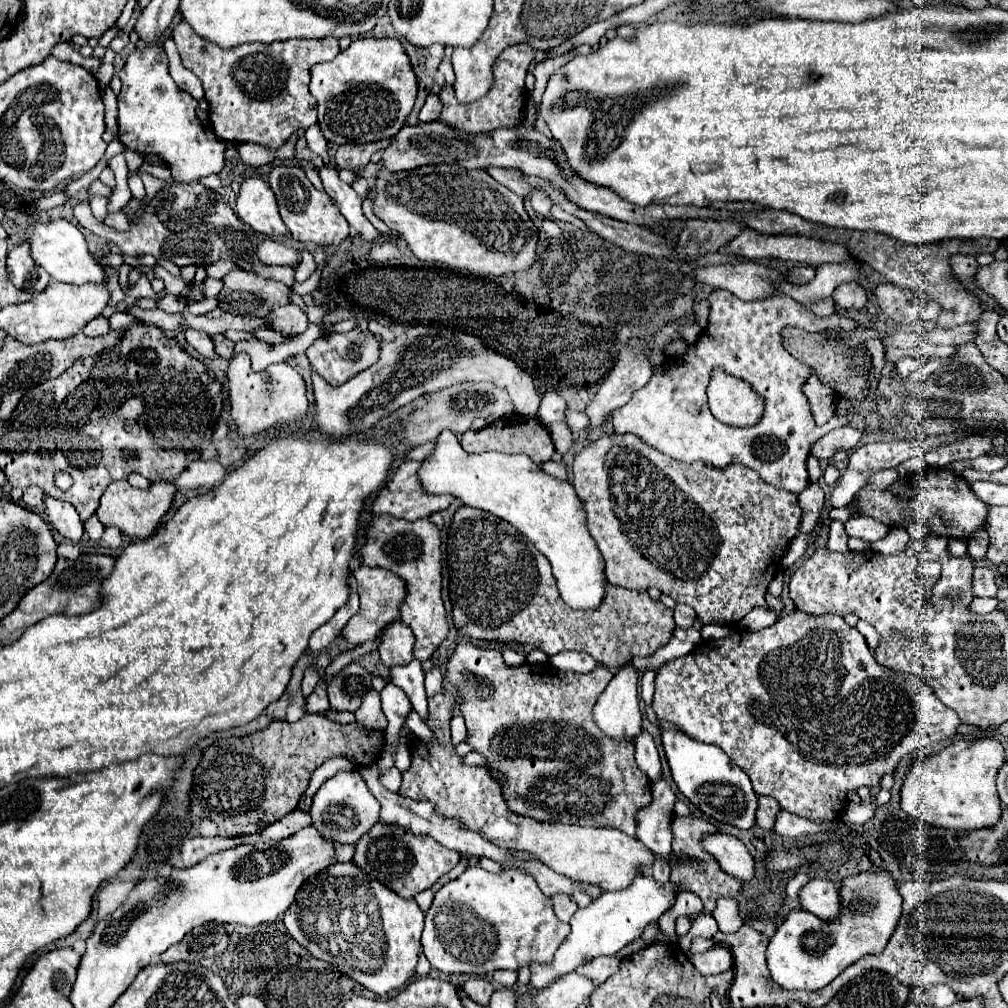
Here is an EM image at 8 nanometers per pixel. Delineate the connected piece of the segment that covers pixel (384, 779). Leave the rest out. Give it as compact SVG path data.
M390 768L388 772L380 774L380 782L382 782L382 786L386 786L386 788L392 790L392 792L398 792L398 788L400 788L400 780L402 780L402 774L400 774L398 768Z

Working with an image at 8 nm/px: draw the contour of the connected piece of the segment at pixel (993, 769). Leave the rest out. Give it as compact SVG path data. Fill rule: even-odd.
M994 738L956 739L940 754L914 762L914 766L910 768L910 772L902 784L900 808L912 818L918 818L926 824L942 826L948 830L968 832L968 830L978 830L982 826L994 826L1002 814L1002 804L1000 804L998 792L996 792L996 774L1004 762L1006 762L1004 748Z

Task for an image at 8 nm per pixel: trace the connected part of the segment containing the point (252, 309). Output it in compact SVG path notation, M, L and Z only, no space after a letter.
M242 270L228 272L222 282L224 286L216 296L218 308L238 316L264 318L274 308L286 306L292 294L284 282L268 280Z

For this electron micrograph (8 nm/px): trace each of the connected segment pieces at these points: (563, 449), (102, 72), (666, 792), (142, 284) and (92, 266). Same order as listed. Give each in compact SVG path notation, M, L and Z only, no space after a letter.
M556 422L556 424L552 424L552 426L548 428L548 432L550 432L550 436L552 436L554 444L556 444L556 450L558 450L562 456L568 454L570 446L572 446L572 432L570 432L570 428L568 428L564 422Z
M101 60L101 66L100 69L96 75L96 78L98 78L98 84L99 87L102 89L105 85L109 84L113 78L114 75L114 67L110 63L104 63L103 60Z
M664 776L652 784L652 804L638 812L638 828L636 836L638 840L654 852L654 864L652 874L654 880L666 882L670 878L670 844L672 844L672 814L674 814L674 792Z
M142 274L140 280L136 282L136 290L126 290L126 294L132 296L132 298L142 298L142 296L152 298L152 300L160 300L160 298L162 298L160 294L156 294L156 292L152 290L152 286L150 286L150 282L148 282L148 278L146 278L144 274Z
M54 220L48 224L32 224L28 232L28 244L32 248L32 258L42 266L54 280L68 284L102 284L106 282L106 270L96 254L86 246L82 232L68 220Z

